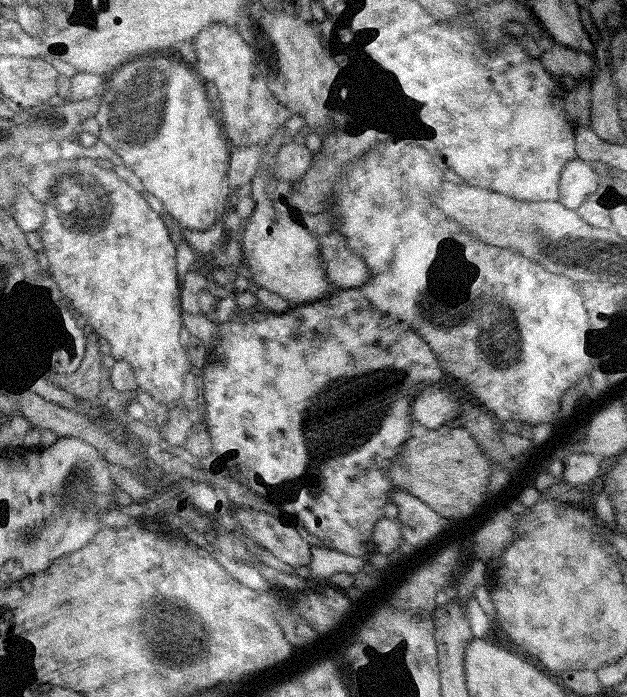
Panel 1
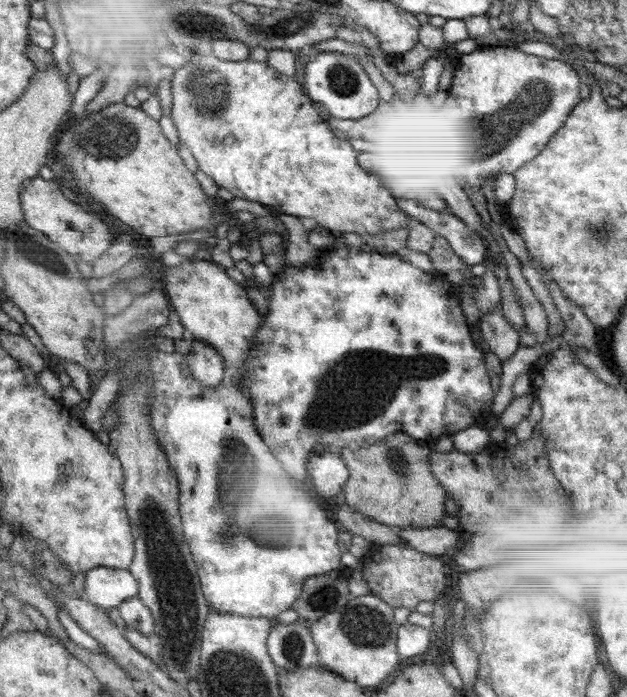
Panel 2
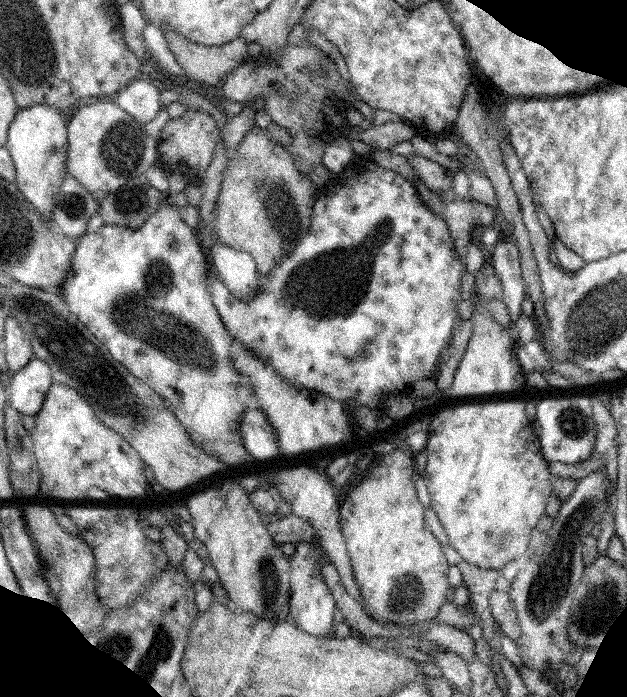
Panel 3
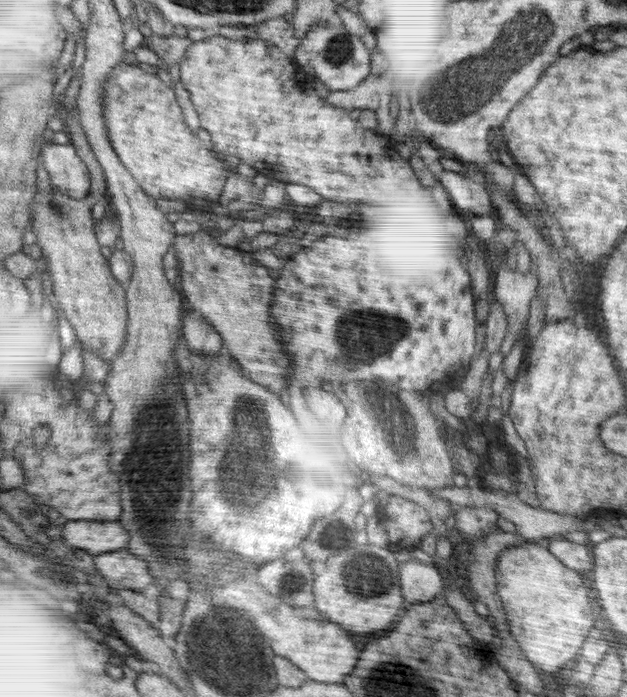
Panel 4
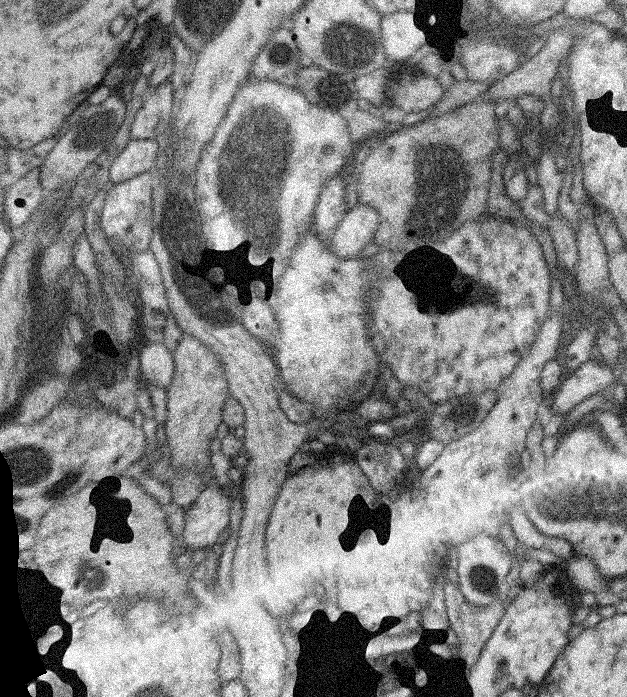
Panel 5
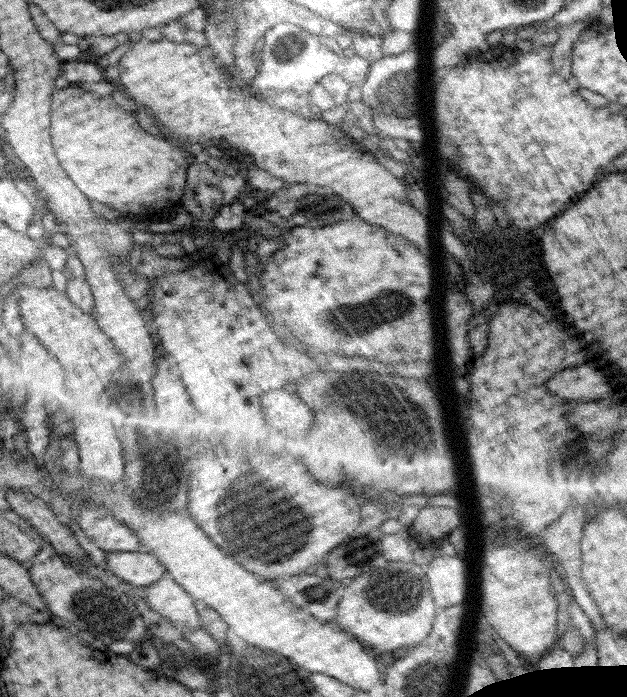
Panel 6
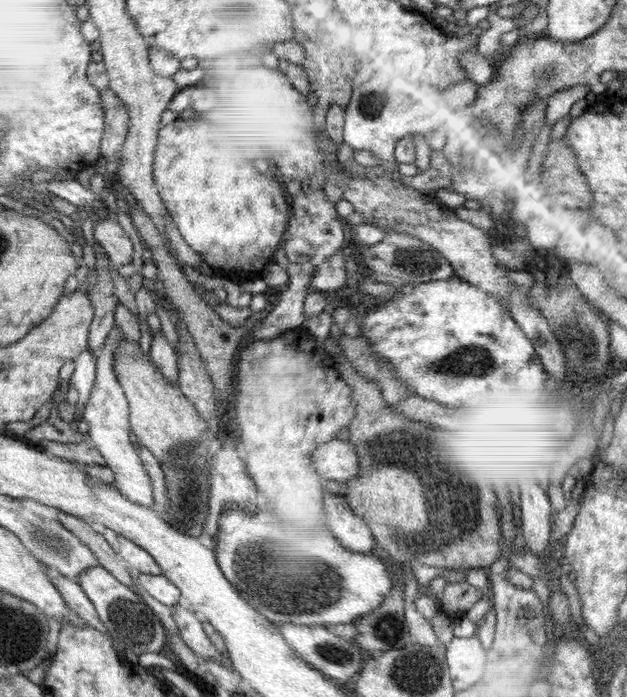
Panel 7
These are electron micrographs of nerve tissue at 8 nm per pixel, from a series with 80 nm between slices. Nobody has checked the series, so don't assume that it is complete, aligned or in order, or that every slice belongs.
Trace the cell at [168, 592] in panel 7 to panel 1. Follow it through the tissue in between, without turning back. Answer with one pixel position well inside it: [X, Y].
[578, 181]

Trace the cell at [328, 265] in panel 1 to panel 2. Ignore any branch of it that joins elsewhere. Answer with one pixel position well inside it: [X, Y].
[207, 366]

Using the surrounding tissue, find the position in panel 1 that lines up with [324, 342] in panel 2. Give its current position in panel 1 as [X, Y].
[300, 380]

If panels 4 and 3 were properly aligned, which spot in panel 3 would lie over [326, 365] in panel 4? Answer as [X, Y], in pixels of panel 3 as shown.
[284, 302]

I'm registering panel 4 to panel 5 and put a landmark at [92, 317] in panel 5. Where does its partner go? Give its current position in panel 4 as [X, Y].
[16, 418]

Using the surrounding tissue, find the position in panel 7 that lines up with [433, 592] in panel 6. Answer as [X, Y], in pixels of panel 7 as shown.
[450, 673]

